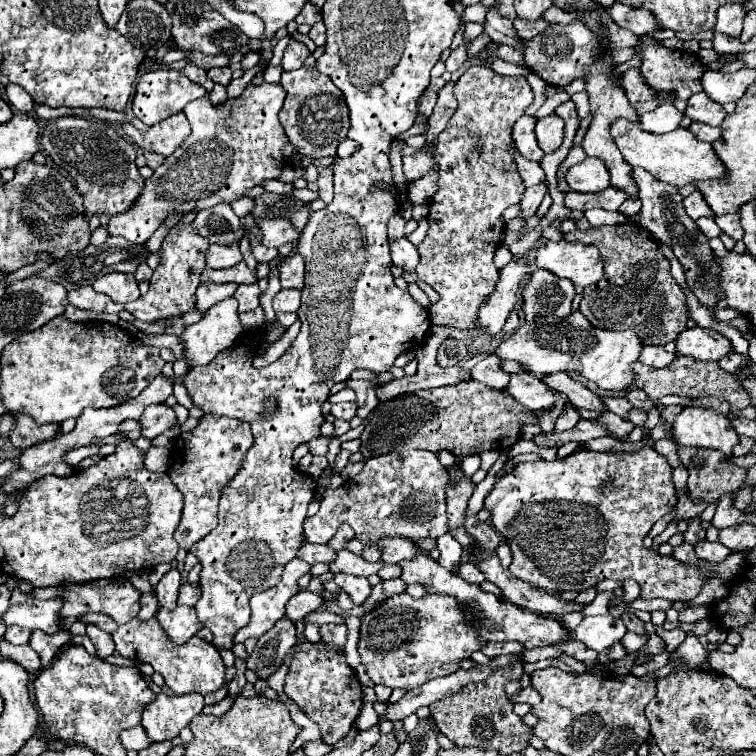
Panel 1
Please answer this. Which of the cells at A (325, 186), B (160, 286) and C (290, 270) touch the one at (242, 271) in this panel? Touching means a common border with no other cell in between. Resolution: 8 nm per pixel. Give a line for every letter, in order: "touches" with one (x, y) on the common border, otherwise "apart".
A: apart
B: touches (201, 273)
C: apart

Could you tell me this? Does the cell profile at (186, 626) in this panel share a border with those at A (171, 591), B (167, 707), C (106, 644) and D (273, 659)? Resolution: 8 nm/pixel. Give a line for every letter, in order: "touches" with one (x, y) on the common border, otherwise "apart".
A: touches (167, 608)
B: apart
C: apart
D: apart

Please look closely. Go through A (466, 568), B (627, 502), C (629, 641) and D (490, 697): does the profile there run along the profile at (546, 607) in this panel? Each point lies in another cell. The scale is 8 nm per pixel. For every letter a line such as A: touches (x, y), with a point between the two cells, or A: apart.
A: touches (479, 569)
B: touches (530, 584)
C: apart
D: apart

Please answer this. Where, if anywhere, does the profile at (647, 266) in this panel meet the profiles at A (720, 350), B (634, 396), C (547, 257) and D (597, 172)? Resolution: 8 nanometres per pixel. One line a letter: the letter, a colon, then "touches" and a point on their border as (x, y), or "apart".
A: touches (679, 333)
B: apart
C: touches (599, 254)
D: apart

